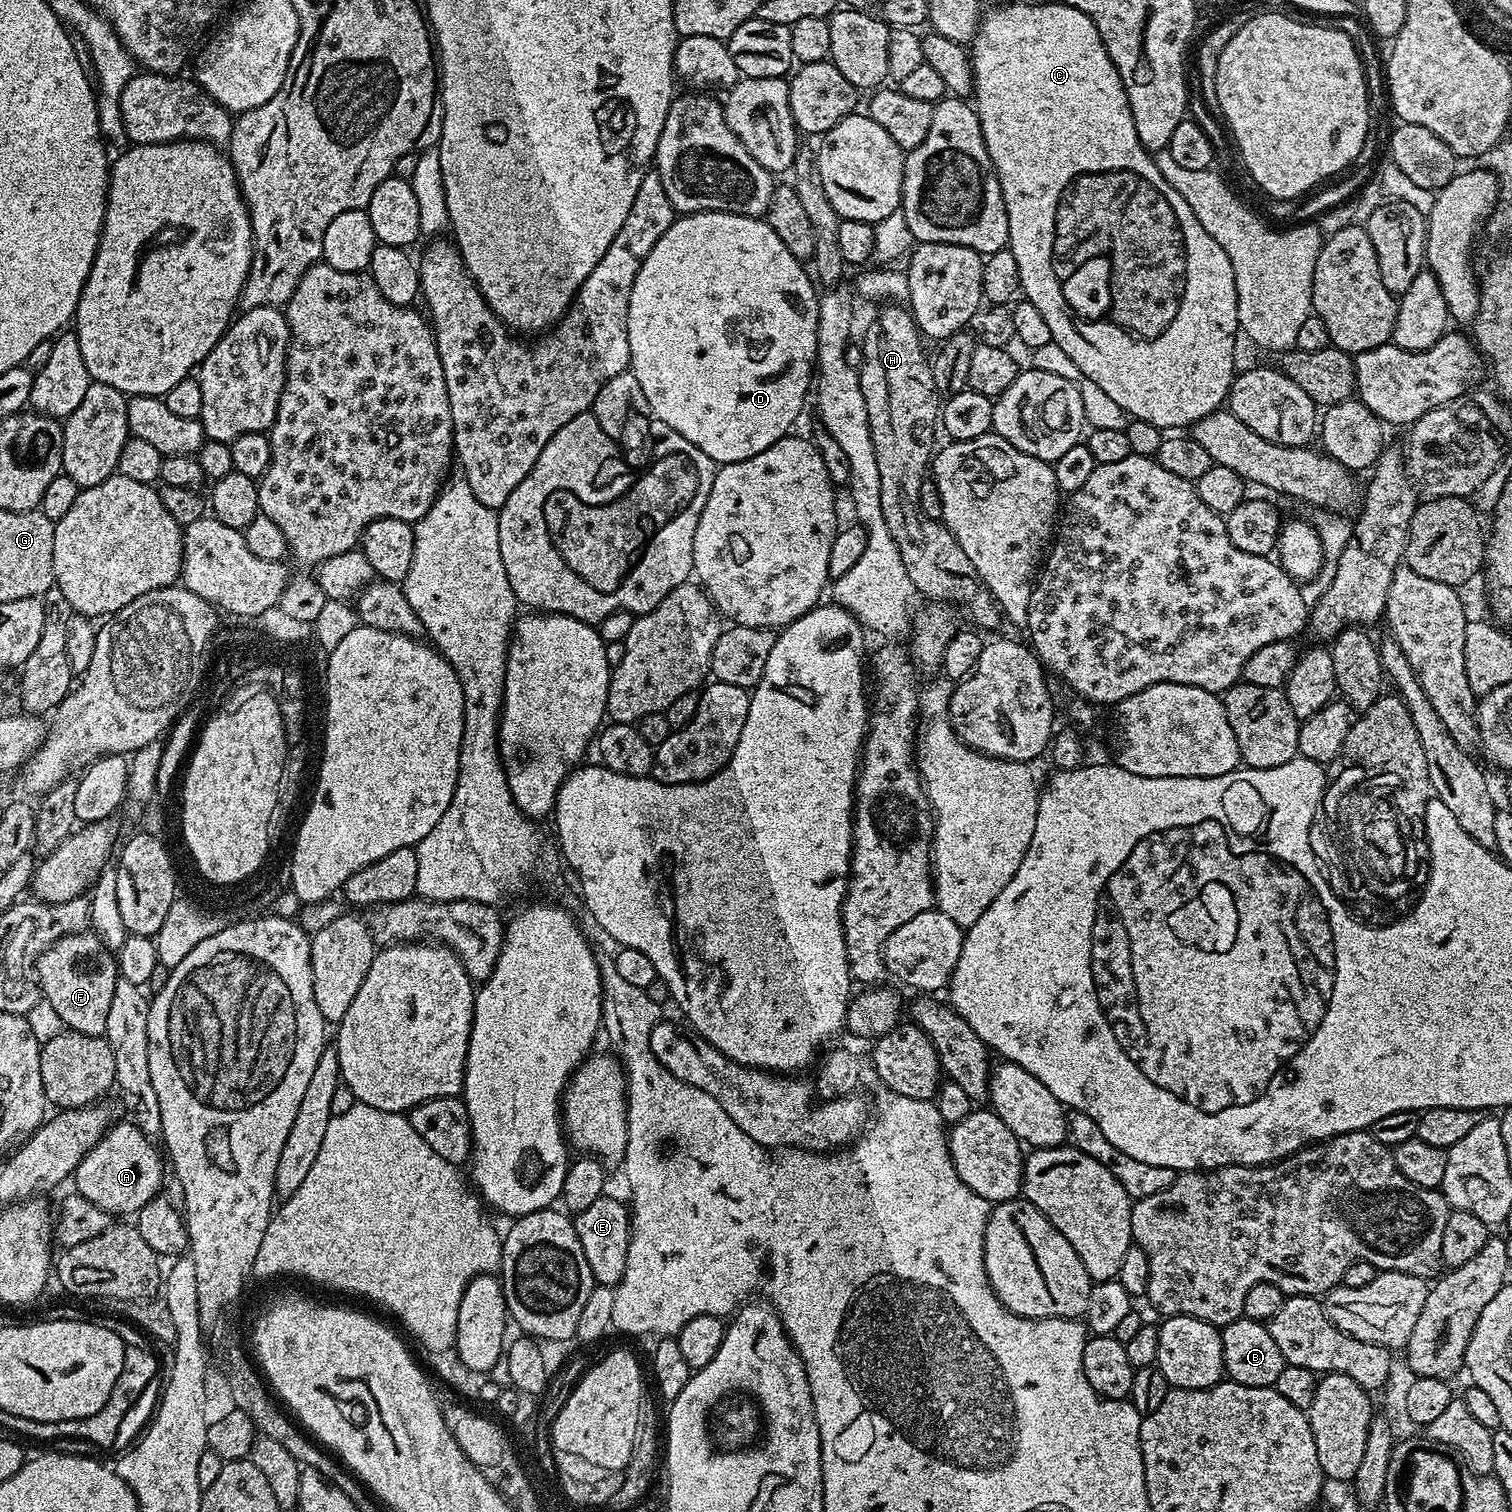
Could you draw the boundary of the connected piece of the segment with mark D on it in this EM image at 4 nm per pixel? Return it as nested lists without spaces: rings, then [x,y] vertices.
[[[690,212],[681,215],[670,226],[670,230],[666,230],[666,234],[654,242],[654,250],[646,254],[646,262],[642,262],[638,278],[634,278],[634,290],[630,290],[630,310],[626,318],[630,338],[630,371],[634,378],[638,378],[638,386],[642,386],[647,411],[652,411],[651,415],[670,426],[670,430],[678,430],[686,442],[694,442],[694,446],[698,446],[698,450],[702,450],[702,454],[709,456],[717,465],[742,462],[774,446],[774,442],[793,431],[792,423],[799,418],[804,399],[807,396],[809,399],[816,367],[820,296],[809,269],[807,272],[804,268],[807,267],[801,260],[786,250],[782,238],[774,234],[767,219],[729,212]]]

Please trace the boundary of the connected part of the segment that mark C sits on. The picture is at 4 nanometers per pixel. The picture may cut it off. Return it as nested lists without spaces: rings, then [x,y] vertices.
[[[1056,2],[1056,4],[1004,4],[1001,8],[994,9],[993,12],[985,11],[983,13],[970,41],[970,59],[972,61],[974,107],[980,119],[982,138],[986,142],[990,162],[994,166],[996,177],[1000,183],[1002,202],[1006,206],[1008,247],[1014,254],[1014,262],[1018,262],[1020,291],[1023,299],[1034,302],[1035,308],[1042,314],[1042,318],[1049,326],[1052,342],[1060,346],[1063,353],[1078,366],[1084,380],[1094,382],[1102,390],[1102,394],[1112,398],[1129,417],[1150,422],[1161,430],[1184,430],[1195,424],[1197,420],[1206,418],[1206,414],[1217,411],[1228,399],[1228,388],[1232,384],[1232,377],[1238,368],[1236,365],[1236,336],[1238,337],[1240,332],[1240,323],[1238,322],[1238,294],[1234,282],[1234,266],[1230,266],[1230,258],[1226,258],[1226,250],[1222,250],[1222,246],[1218,246],[1218,242],[1214,242],[1214,238],[1210,238],[1210,234],[1206,234],[1206,230],[1202,230],[1202,222],[1198,222],[1198,218],[1194,218],[1194,210],[1190,210],[1186,198],[1182,198],[1182,194],[1178,194],[1178,190],[1174,190],[1174,186],[1170,186],[1170,182],[1166,182],[1166,178],[1162,178],[1162,170],[1158,170],[1155,155],[1142,146],[1142,142],[1138,138],[1138,130],[1134,130],[1134,118],[1128,105],[1126,90],[1122,86],[1122,78],[1098,34],[1098,26],[1094,26],[1094,22],[1090,22],[1090,18],[1086,14],[1082,14],[1082,10],[1074,10],[1074,6],[1066,6],[1062,2]]]

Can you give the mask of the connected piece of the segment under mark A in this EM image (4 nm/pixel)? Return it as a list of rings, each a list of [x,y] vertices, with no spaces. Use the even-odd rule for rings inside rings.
[[[133,1122],[113,1123],[77,1166],[74,1173],[75,1191],[81,1192],[87,1200],[94,1202],[94,1206],[102,1206],[102,1210],[113,1214],[139,1212],[142,1206],[146,1206],[146,1202],[161,1195],[166,1183],[165,1157],[161,1149],[156,1149],[152,1144],[153,1137],[144,1133]]]

